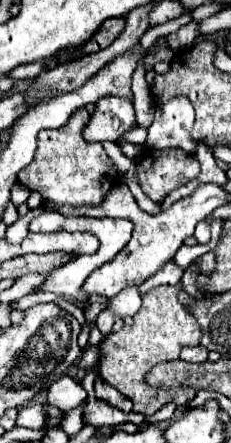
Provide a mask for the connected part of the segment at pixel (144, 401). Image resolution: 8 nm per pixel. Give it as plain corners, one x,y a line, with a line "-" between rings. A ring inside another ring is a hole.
183,282
177,286
157,286
151,288
143,296
143,306
137,312
137,322
131,326
123,326
119,332
109,334
101,344
99,344
99,366
97,372
99,376
117,388
121,394
125,394
133,402
133,412
139,412
143,416
155,414
161,406
173,402
177,406
187,406
195,394
196,390
188,386
179,386
170,390
161,390
149,386
147,382
137,382
143,380
145,374
157,364
157,362
167,362
167,360
177,360
181,354
181,348
185,346
199,346
201,342
201,328
189,308
185,308
179,300
177,294
183,290

